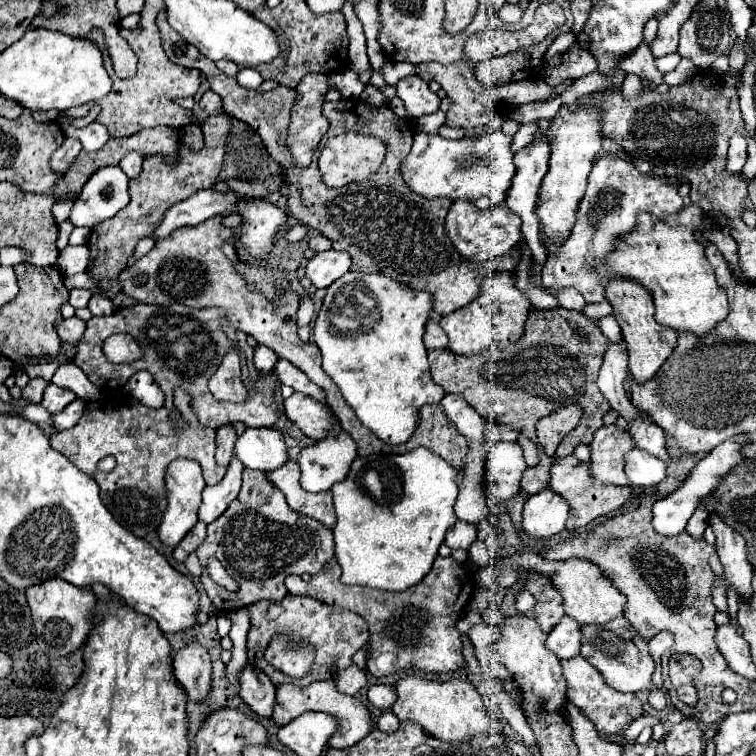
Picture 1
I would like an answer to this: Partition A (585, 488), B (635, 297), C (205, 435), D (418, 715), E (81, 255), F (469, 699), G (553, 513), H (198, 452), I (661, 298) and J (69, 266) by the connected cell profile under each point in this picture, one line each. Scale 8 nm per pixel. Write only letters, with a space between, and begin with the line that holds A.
A
B
C H
D F
E J
G
I

